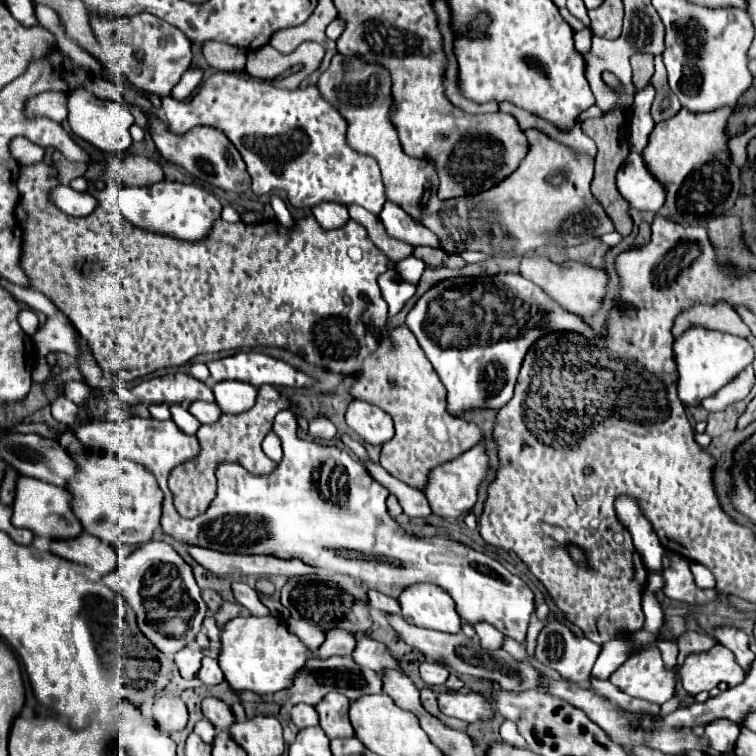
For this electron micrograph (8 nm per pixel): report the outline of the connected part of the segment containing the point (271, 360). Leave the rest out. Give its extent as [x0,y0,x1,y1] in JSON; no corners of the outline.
[207,351,317,387]

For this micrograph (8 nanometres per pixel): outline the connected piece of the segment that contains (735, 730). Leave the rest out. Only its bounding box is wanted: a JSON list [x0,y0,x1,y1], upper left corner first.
[705,721,739,753]

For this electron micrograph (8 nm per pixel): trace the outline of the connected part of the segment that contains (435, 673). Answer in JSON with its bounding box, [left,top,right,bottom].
[419,661,449,685]

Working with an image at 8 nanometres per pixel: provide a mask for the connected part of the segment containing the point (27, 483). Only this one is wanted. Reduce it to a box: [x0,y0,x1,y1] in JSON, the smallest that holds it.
[13,475,83,539]

